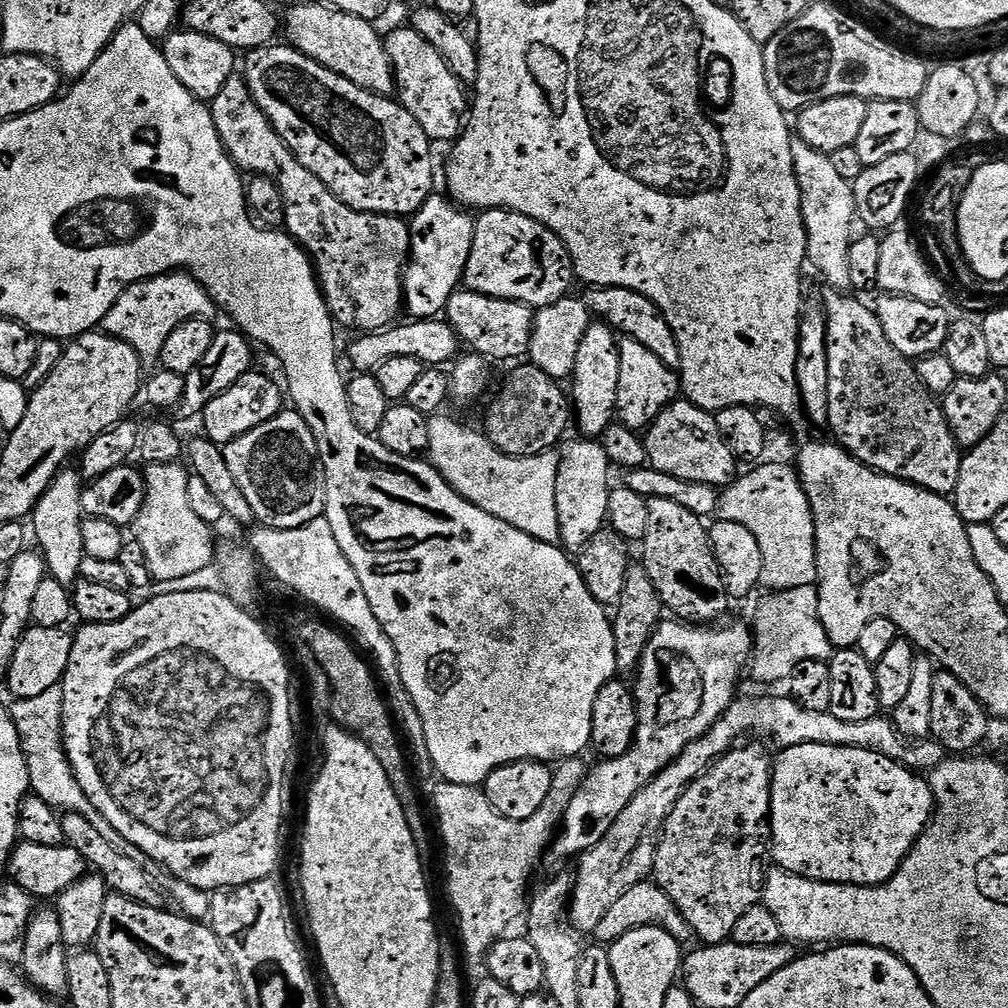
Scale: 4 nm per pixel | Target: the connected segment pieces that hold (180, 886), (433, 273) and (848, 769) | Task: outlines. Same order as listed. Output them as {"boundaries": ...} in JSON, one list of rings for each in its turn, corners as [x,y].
{"boundaries":[[[[55,687],[46,690],[46,694],[38,694],[38,698],[16,700],[11,705],[12,721],[18,730],[18,738],[26,758],[31,791],[38,798],[42,798],[42,802],[46,802],[51,808],[57,809],[61,813],[73,812],[86,818],[86,822],[90,822],[90,826],[97,828],[98,834],[102,834],[104,841],[116,853],[122,854],[122,858],[130,858],[135,864],[142,866],[142,870],[148,873],[149,877],[154,878],[156,889],[160,891],[161,897],[168,899],[169,896],[176,903],[174,908],[179,915],[187,916],[189,920],[197,922],[207,921],[212,915],[212,896],[196,886],[190,886],[190,882],[182,882],[182,878],[173,876],[165,868],[152,863],[146,853],[138,850],[138,846],[134,846],[134,842],[126,842],[126,838],[122,838],[122,834],[118,834],[118,830],[114,830],[114,826],[110,826],[110,822],[106,822],[106,818],[102,818],[102,814],[98,814],[98,810],[92,805],[90,798],[86,798],[82,786],[78,786],[74,770],[70,766],[67,754],[64,753],[63,697],[63,691],[59,687]]],[[[444,194],[429,196],[415,216],[411,217],[412,246],[404,270],[402,301],[409,317],[417,321],[430,320],[439,317],[447,309],[450,298],[461,287],[464,279],[466,258],[470,258],[475,229],[475,219]]],[[[803,744],[783,749],[772,766],[770,860],[782,872],[827,884],[886,884],[932,819],[932,790],[923,775],[865,748]]]]}

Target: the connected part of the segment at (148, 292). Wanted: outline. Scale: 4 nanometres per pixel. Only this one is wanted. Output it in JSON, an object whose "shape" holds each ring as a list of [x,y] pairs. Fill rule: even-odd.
{"shape":[[[179,271],[131,284],[106,314],[102,328],[108,335],[129,344],[145,365],[155,365],[162,354],[162,346],[166,346],[166,338],[170,338],[182,322],[212,322],[215,316],[218,316],[218,309],[208,296],[208,291],[194,277]]]}

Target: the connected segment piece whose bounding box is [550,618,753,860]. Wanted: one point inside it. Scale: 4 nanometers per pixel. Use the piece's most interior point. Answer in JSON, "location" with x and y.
{"location":[667,722]}

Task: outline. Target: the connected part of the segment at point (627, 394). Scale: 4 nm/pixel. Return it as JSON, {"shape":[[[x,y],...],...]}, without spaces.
{"shape":[[[624,338],[619,341],[619,345],[616,420],[630,430],[643,433],[658,418],[658,414],[662,414],[662,410],[677,399],[682,385],[677,373],[658,362],[658,358],[654,358],[654,354],[650,354],[642,342]]]}

